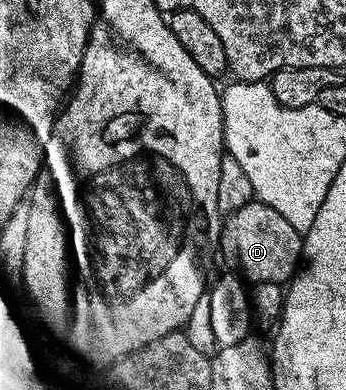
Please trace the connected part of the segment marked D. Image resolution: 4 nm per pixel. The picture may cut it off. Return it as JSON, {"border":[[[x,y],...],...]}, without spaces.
{"border":[[[254,199],[243,209],[224,218],[219,240],[219,251],[223,253],[230,270],[236,271],[246,282],[259,283],[290,282],[300,266],[304,254],[302,232],[288,224],[271,206]]]}

